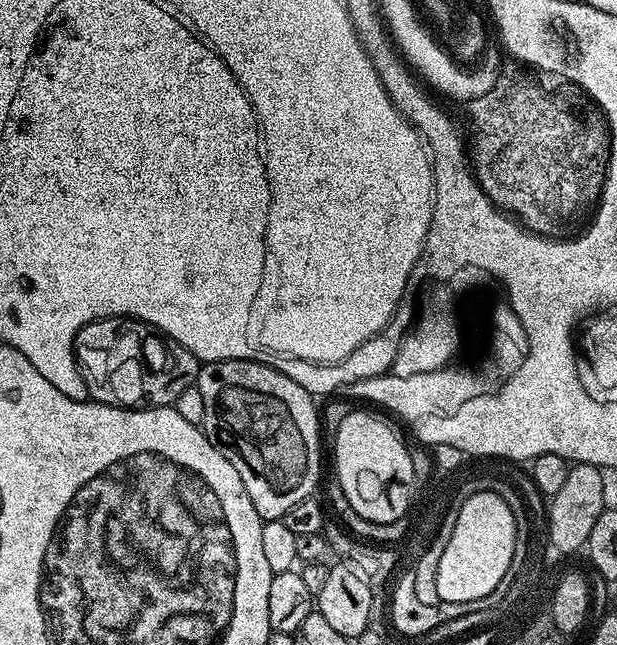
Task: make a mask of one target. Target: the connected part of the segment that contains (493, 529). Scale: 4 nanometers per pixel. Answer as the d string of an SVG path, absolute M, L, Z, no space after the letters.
M492 492L474 494L462 502L454 532L438 564L436 594L441 601L477 603L503 585L514 555L514 514L502 496Z

